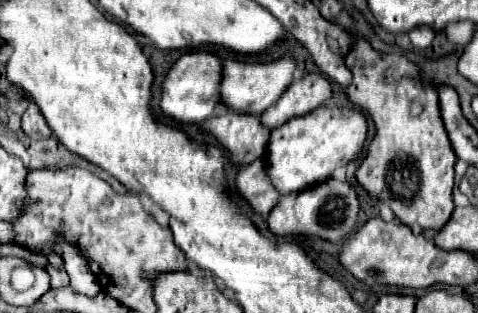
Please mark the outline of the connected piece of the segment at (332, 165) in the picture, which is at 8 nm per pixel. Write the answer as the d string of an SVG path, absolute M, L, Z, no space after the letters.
M318 106L310 114L288 120L284 126L272 130L268 140L266 174L272 186L280 196L286 196L332 178L332 172L338 166L346 166L360 154L366 130L366 118L356 108Z

